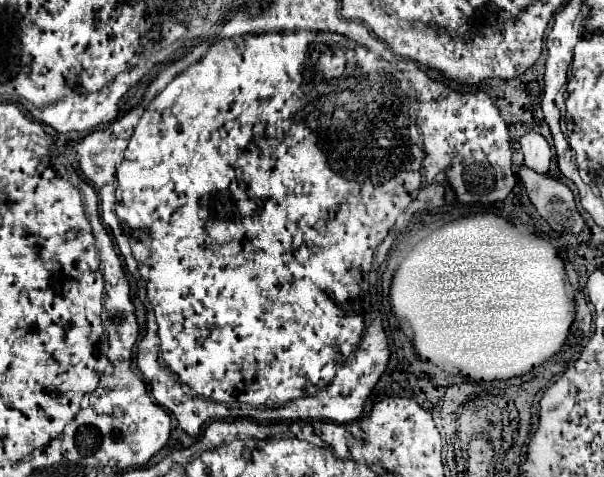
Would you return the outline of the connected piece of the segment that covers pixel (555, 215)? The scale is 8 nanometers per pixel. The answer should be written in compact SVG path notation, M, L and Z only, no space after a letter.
M523 167L519 173L531 203L539 215L551 225L553 231L581 233L587 223L585 217L575 207L575 197L571 189L549 175L535 175L535 171Z

